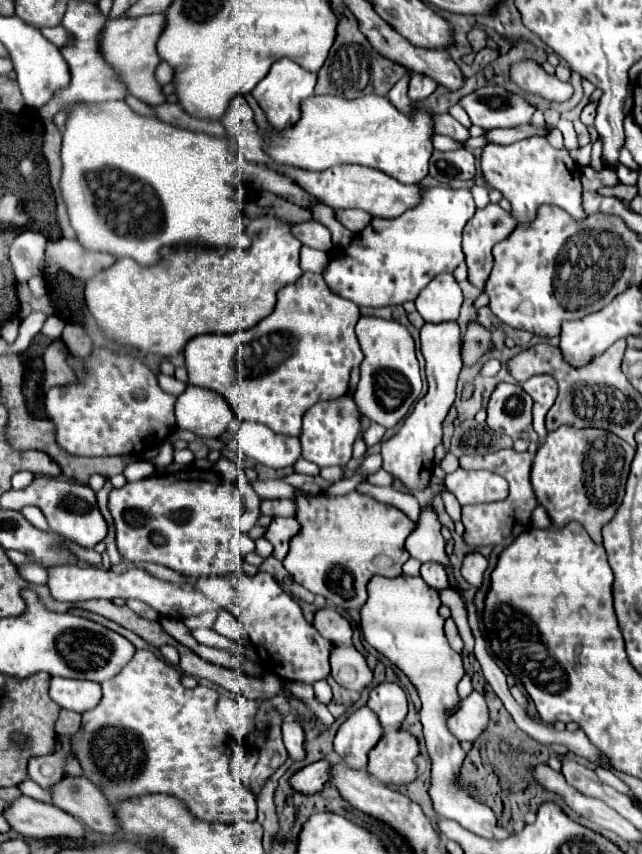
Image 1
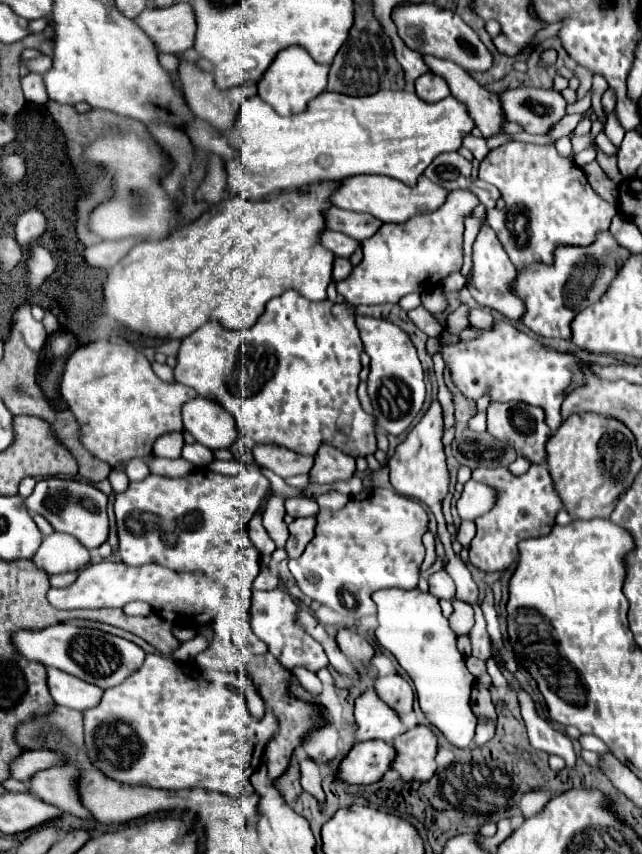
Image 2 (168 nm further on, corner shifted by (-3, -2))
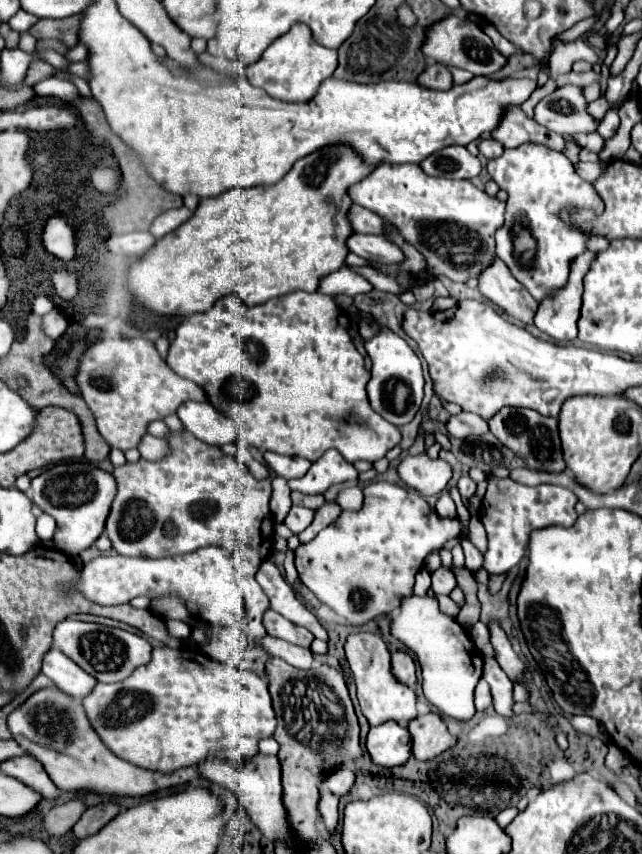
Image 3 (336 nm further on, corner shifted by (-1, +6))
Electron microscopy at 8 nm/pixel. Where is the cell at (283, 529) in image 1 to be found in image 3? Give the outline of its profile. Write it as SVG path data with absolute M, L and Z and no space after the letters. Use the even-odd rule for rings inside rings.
M324 503L320 509L316 509L314 521L312 521L302 533L298 533L300 543L308 543L310 539L314 539L320 529L324 529L326 525L330 525L330 523L338 517L340 511L342 511L342 509L340 509L336 503Z

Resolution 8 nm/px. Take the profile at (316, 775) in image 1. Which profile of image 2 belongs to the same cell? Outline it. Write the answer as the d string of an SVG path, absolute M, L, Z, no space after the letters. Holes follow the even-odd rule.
M364 741L358 743L348 757L340 763L340 781L368 785L382 779L396 759L396 749L386 741Z

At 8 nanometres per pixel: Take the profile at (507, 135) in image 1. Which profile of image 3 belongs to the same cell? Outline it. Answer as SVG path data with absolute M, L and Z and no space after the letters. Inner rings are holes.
M600 97L600 99L596 99L596 101L592 101L592 103L588 103L588 113L594 117L594 119L602 119L604 117L604 113L608 111L608 101L604 99L604 97Z

